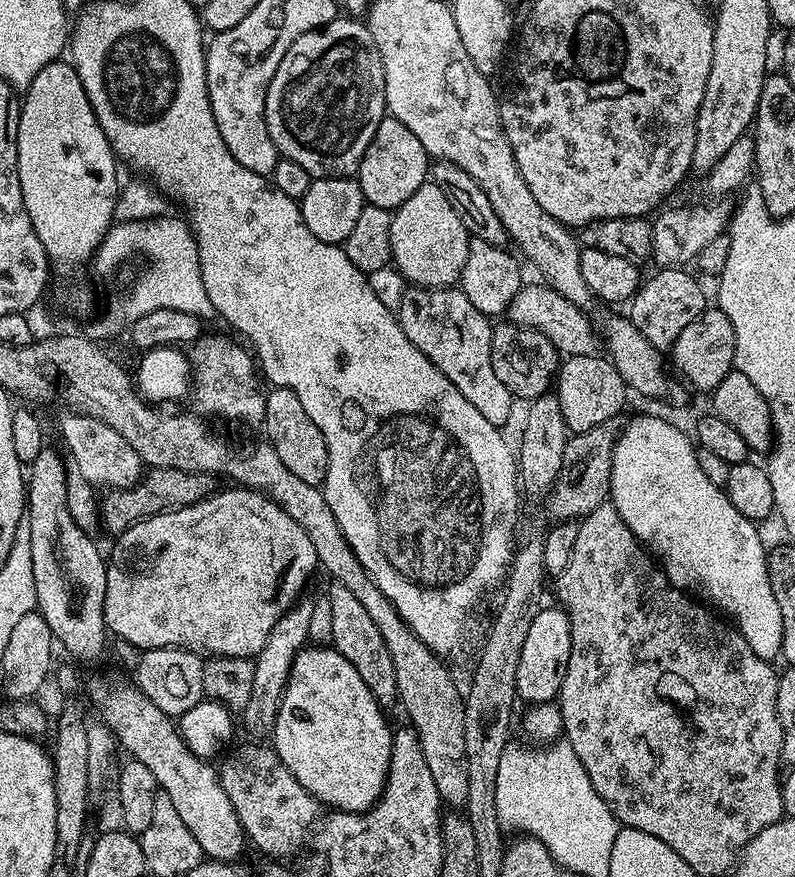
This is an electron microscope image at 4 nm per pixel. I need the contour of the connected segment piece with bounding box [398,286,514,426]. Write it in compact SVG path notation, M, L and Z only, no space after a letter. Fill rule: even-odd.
M456 286L405 287L398 319L406 338L410 338L410 342L414 342L414 346L418 346L418 350L422 350L422 354L426 354L426 358L430 358L430 362L434 362L434 366L454 382L454 386L458 386L458 394L472 403L486 422L504 426L512 412L514 397L506 386L502 386L490 362L493 321L481 314L478 306L474 306L474 302L470 302L470 298L466 298L466 294Z

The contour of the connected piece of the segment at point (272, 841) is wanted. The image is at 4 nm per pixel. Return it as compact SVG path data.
M267 743L264 744L244 744L241 748L234 749L221 764L218 764L222 790L226 790L226 798L230 798L230 806L234 806L234 814L243 826L244 835L250 841L251 847L253 844L258 851L272 856L268 858L288 858L284 856L292 855L295 857L296 847L304 840L304 831L317 823L322 805L304 789L298 778L294 778L294 774L290 774L290 770L286 770L282 758L278 758L276 749Z

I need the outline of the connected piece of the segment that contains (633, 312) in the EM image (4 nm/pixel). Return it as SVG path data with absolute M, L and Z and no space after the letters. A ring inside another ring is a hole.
M683 267L660 268L657 273L645 279L640 289L632 295L626 312L632 321L632 325L650 342L655 348L661 350L671 349L672 344L698 318L703 314L706 301L704 301L704 288Z

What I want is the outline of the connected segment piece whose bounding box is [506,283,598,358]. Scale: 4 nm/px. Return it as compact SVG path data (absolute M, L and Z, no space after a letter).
M525 283L521 286L518 294L514 294L514 298L508 303L507 319L513 324L521 324L546 334L546 338L554 342L561 357L597 355L598 332L597 329L596 332L592 329L592 320L584 313L585 309L581 305L570 303L551 286L540 284Z

